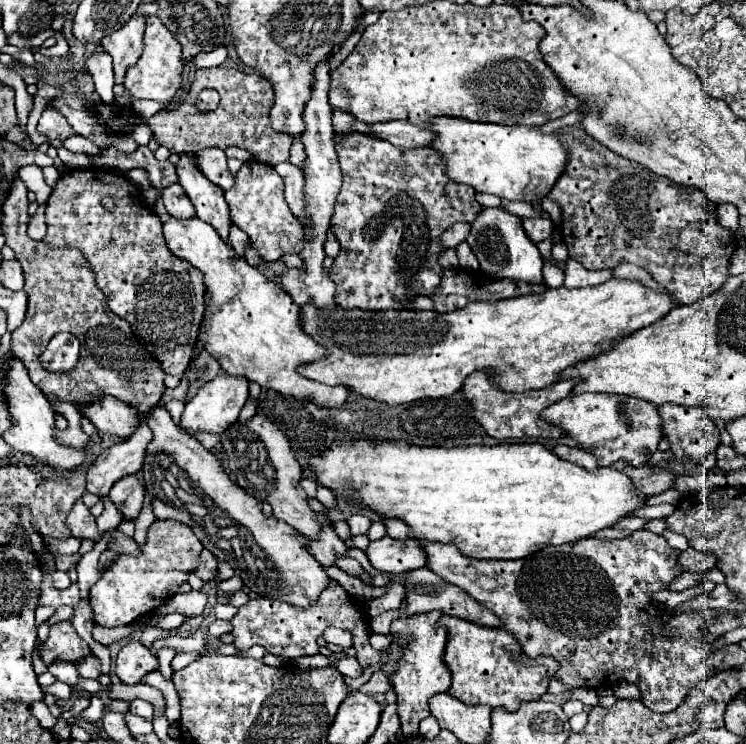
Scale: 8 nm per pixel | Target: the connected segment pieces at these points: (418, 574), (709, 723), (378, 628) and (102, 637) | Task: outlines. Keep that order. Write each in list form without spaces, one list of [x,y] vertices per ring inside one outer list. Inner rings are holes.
[[[418,568],[418,570],[412,570],[408,576],[406,576],[406,582],[404,582],[404,588],[406,588],[406,600],[408,600],[408,606],[406,606],[406,612],[408,614],[420,614],[420,612],[430,612],[430,610],[442,610],[442,614],[450,614],[450,616],[460,616],[464,620],[470,620],[470,622],[476,622],[476,624],[482,624],[482,626],[492,626],[492,628],[500,628],[502,622],[482,604],[478,604],[472,596],[468,596],[462,588],[456,588],[454,584],[448,584],[444,582],[442,578],[438,578],[430,568]]]
[[[710,702],[698,710],[698,720],[704,728],[722,728],[724,726],[724,710],[726,704]]]
[[[400,610],[384,612],[384,614],[380,614],[376,620],[370,622],[370,630],[372,630],[374,634],[388,634],[388,632],[390,632],[390,624],[392,624],[392,620],[398,618],[398,616],[400,616]]]
[[[94,624],[92,636],[94,636],[94,640],[98,640],[100,644],[108,646],[108,644],[118,642],[118,640],[122,640],[122,638],[128,638],[132,632],[134,632],[132,626],[122,626],[122,628],[110,628],[110,630],[108,630],[108,628],[102,628],[102,626]]]

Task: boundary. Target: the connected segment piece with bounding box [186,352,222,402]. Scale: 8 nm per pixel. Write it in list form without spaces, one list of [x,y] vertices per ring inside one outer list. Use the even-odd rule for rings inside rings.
[[[200,352],[200,356],[190,364],[188,370],[194,370],[194,372],[192,372],[192,374],[188,372],[190,390],[188,390],[188,398],[186,398],[186,402],[198,392],[198,388],[200,388],[204,382],[212,380],[216,374],[222,372],[218,360],[214,360],[214,356],[210,356],[208,352]]]

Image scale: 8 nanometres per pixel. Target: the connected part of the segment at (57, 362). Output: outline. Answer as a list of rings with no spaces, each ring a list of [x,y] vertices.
[[[60,332],[58,336],[52,336],[48,346],[44,348],[40,362],[48,372],[70,372],[74,364],[78,364],[80,356],[80,344],[74,336]]]

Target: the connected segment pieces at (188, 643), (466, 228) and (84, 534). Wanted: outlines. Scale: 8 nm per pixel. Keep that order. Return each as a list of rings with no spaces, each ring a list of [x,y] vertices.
[[[174,634],[174,636],[168,636],[168,638],[162,638],[162,640],[156,640],[150,650],[152,652],[158,652],[162,648],[174,648],[176,652],[202,652],[206,646],[206,634],[190,634],[186,638]]]
[[[458,222],[456,226],[448,228],[442,234],[442,244],[446,248],[456,248],[460,242],[464,242],[468,238],[468,232],[470,232],[470,224],[468,222]]]
[[[80,500],[74,502],[74,508],[66,516],[66,526],[70,528],[72,536],[78,540],[92,540],[100,542],[104,534],[96,526],[96,518],[90,514],[90,508]]]

